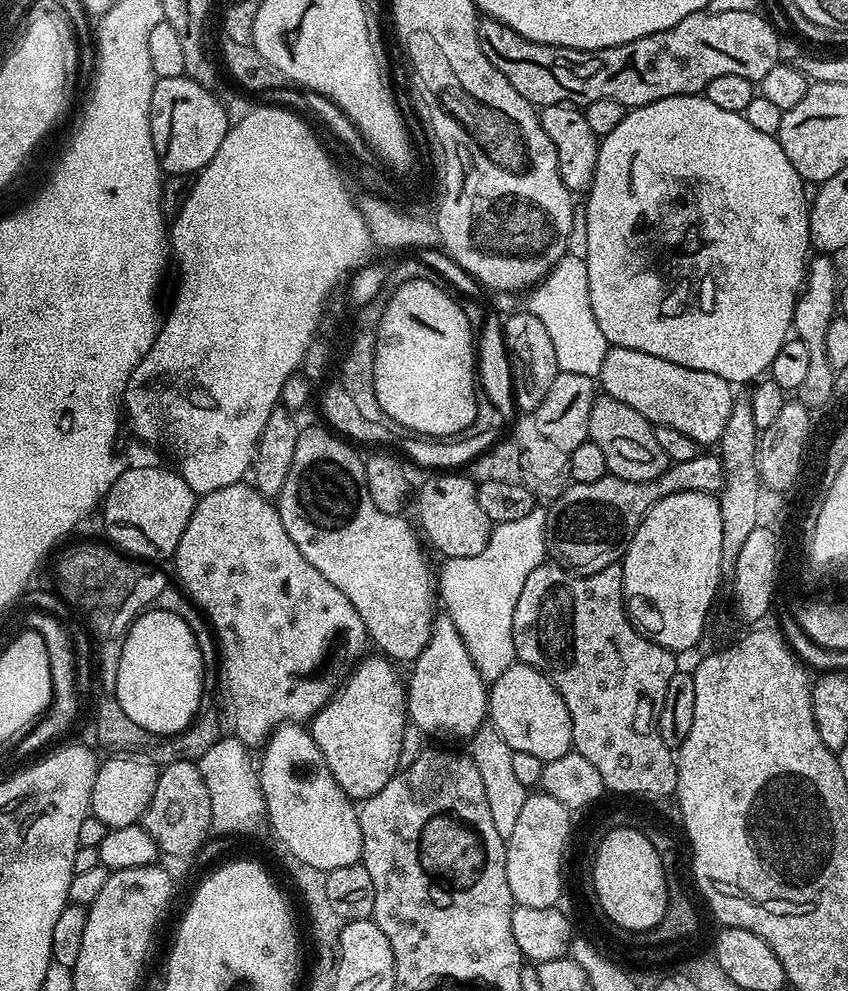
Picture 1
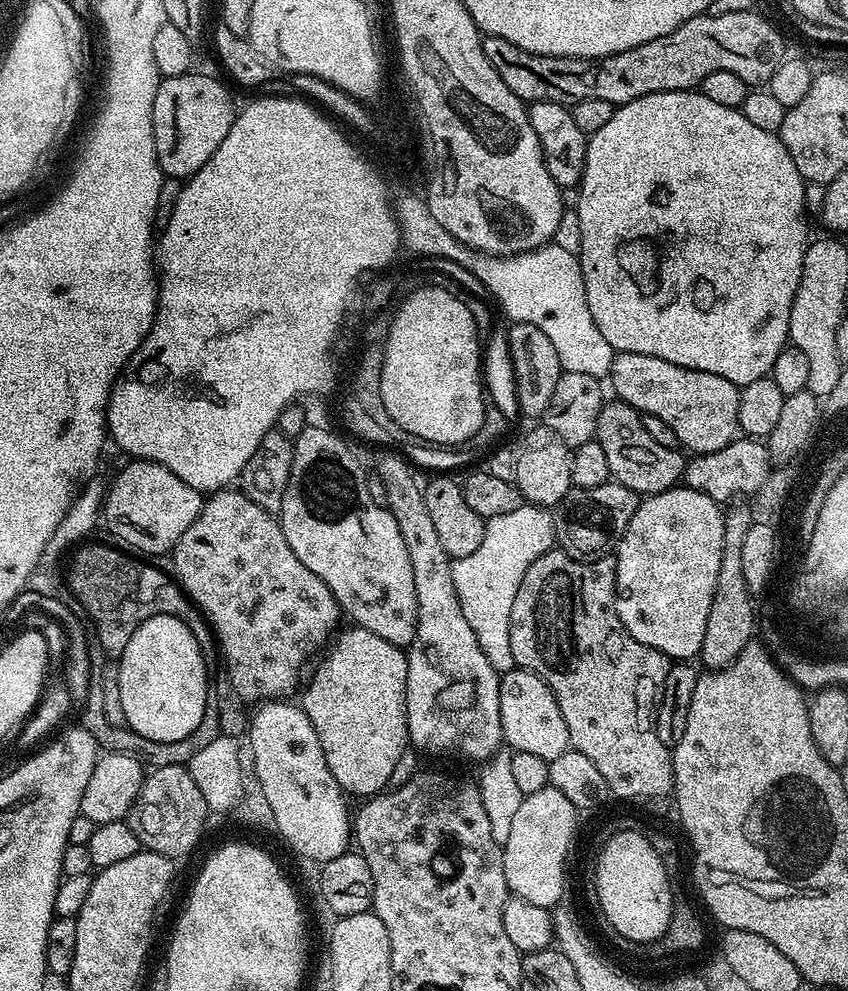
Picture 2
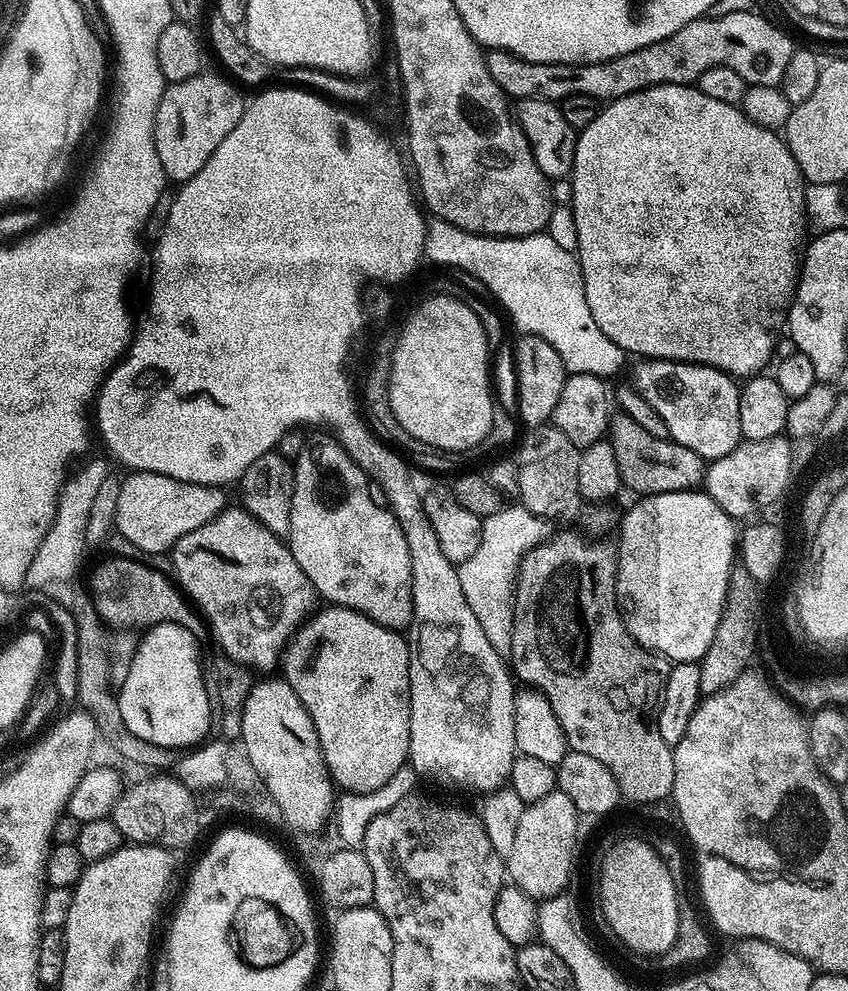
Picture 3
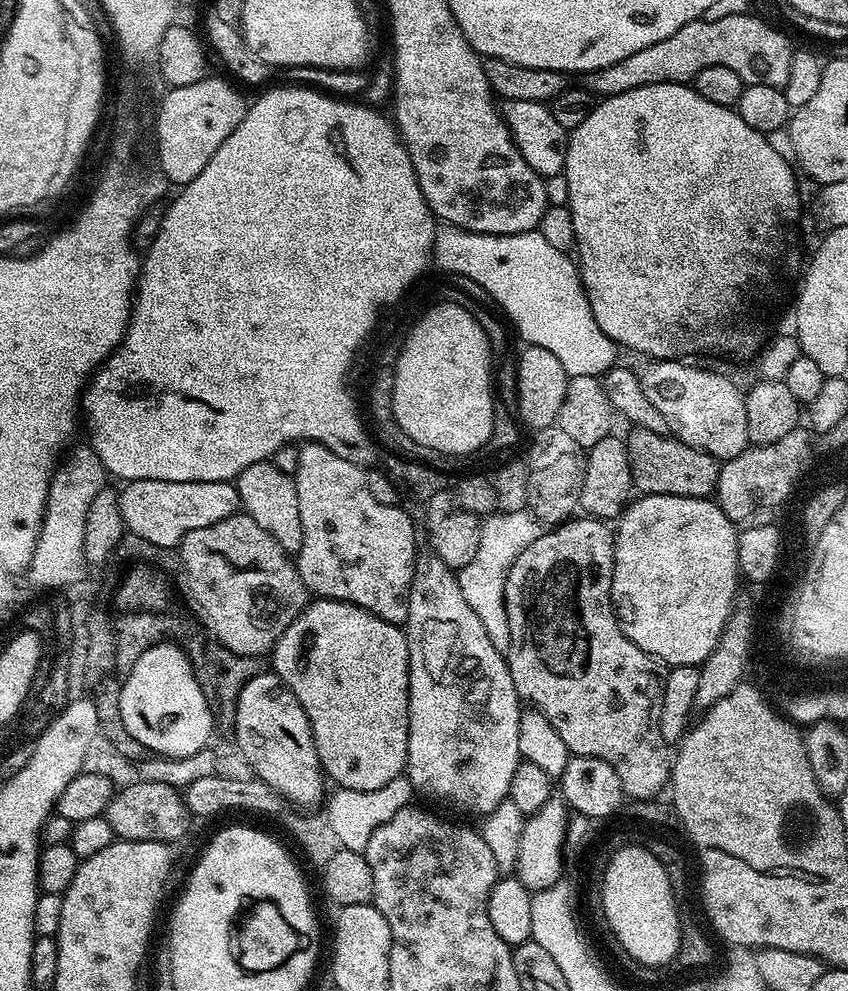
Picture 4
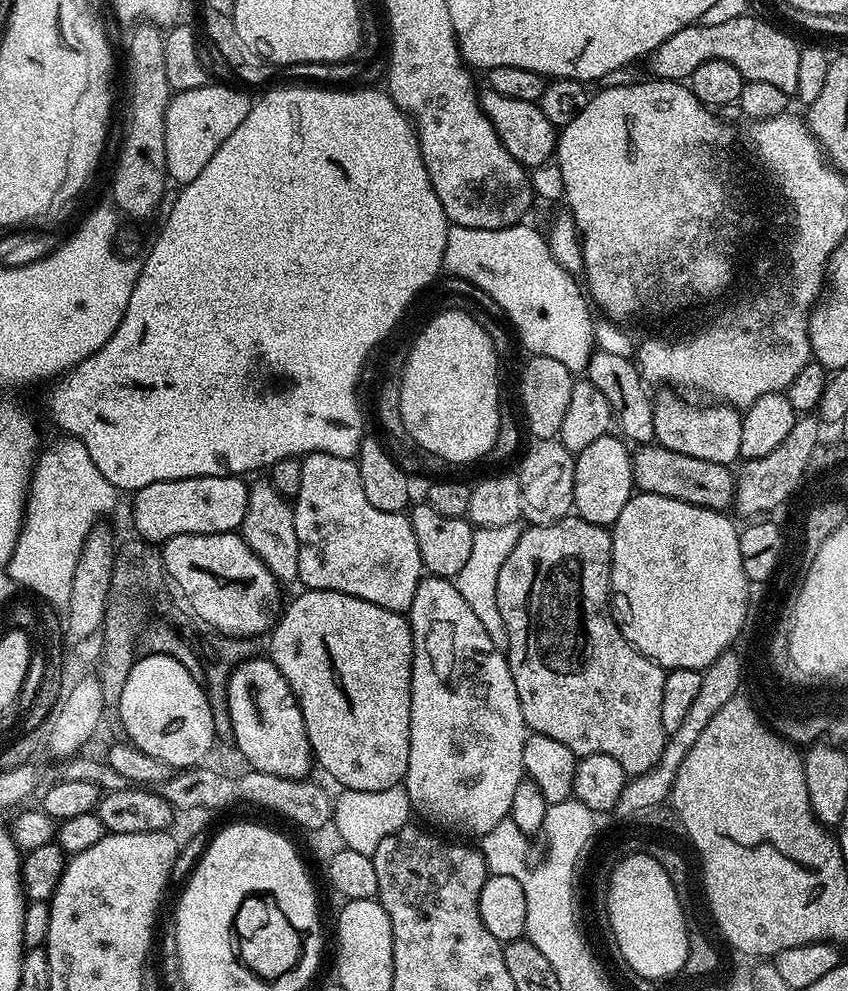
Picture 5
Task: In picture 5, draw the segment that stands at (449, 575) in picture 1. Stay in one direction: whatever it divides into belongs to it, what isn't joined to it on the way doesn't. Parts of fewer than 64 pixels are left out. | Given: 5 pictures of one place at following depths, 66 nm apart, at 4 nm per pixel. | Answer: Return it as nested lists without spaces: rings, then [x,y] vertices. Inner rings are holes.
[[[519,523],[476,528],[474,531],[474,550],[470,550],[470,558],[466,561],[466,566],[462,566],[462,570],[458,570],[458,574],[454,577],[458,594],[462,594],[462,598],[466,598],[470,610],[474,610],[478,622],[482,622],[482,630],[486,630],[486,634],[490,634],[490,642],[494,642],[494,646],[501,650],[507,649],[508,631],[506,630],[506,622],[502,618],[502,601],[496,593],[498,590],[498,570],[502,566],[502,562],[506,562],[506,558],[510,558],[510,550],[514,550],[521,531]]]

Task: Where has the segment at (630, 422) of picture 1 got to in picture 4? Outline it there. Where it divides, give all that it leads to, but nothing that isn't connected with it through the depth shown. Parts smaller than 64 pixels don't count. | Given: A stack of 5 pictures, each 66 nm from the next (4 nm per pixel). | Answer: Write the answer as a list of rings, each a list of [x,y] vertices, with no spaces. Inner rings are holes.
[[[633,427],[632,433],[626,436],[628,449],[628,465],[632,471],[632,488],[640,494],[649,496],[703,496],[711,497],[716,490],[716,473],[718,461],[716,457],[700,452],[697,448],[686,446],[680,440],[667,435],[651,432],[645,428]]]

